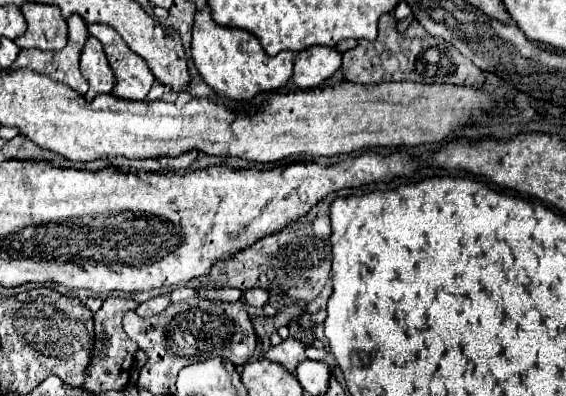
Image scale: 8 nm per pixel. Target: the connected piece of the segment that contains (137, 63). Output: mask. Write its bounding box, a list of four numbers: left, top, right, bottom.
[88,25,156,101]

